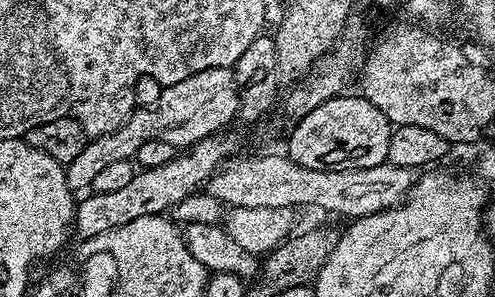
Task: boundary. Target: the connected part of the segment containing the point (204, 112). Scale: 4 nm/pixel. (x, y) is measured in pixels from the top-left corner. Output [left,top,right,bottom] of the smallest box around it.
[66,69,239,191]

